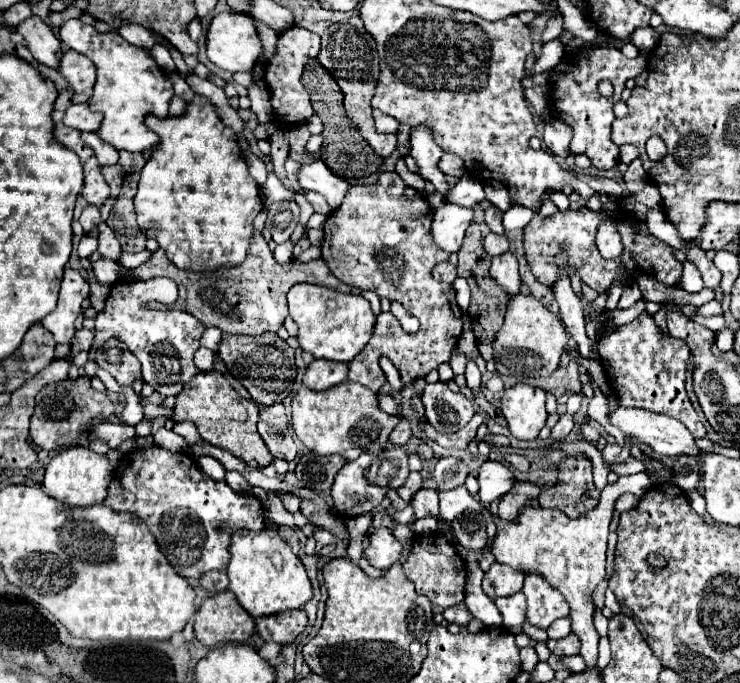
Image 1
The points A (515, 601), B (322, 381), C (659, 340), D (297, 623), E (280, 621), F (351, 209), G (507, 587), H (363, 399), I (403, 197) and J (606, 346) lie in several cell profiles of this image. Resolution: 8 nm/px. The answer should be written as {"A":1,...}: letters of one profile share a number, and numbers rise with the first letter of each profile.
{"A":1,"B":2,"C":3,"D":4,"E":4,"F":5,"G":6,"H":7,"I":5,"J":3}

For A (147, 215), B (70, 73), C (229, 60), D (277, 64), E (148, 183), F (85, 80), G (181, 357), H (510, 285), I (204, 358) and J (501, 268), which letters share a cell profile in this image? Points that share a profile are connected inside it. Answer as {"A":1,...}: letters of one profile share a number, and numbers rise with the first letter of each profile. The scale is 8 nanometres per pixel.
{"A":1,"B":2,"C":3,"D":4,"E":1,"F":2,"G":5,"H":6,"I":7,"J":6}

